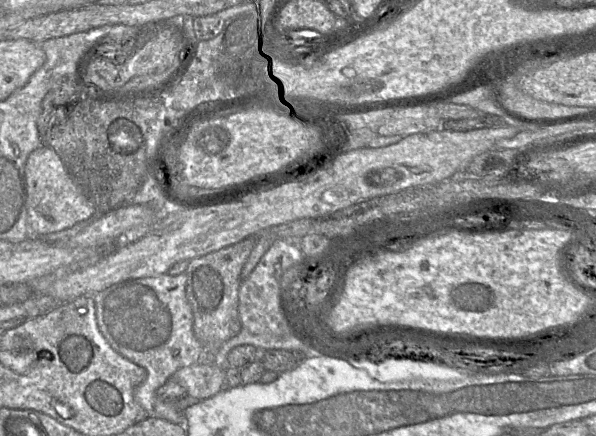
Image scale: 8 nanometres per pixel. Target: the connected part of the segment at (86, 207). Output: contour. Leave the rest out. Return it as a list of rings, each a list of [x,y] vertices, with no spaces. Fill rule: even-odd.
[[[49,145],[39,147],[28,156],[25,177],[28,238],[71,228],[96,213],[91,199],[72,178],[63,161]]]

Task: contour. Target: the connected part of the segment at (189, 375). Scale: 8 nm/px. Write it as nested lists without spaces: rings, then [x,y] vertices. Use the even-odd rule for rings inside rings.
[[[192,364],[178,369],[173,377],[181,384],[187,395],[204,400],[217,394],[225,387],[226,368],[216,364]]]

